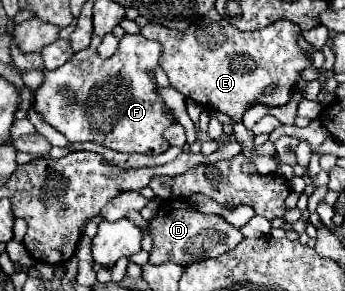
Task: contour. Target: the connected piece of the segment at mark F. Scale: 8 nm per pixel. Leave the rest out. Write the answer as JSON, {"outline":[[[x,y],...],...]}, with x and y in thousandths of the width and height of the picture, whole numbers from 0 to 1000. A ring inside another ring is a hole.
{"outline":[[[365,113],[348,134],[342,175],[313,203],[296,203],[267,168],[243,168],[209,189],[180,230],[128,244],[128,285],[99,326],[99,375],[139,430],[168,443],[197,491],[267,485],[348,526],[475,526],[493,491],[470,457],[499,416],[475,395],[481,361],[458,320],[452,278],[441,271],[464,189],[464,148],[435,141],[406,113]],[[180,299],[220,313],[220,347],[180,333]]]}

